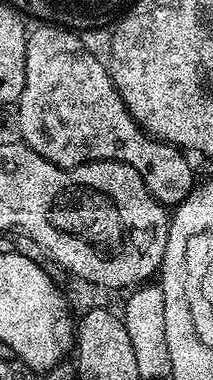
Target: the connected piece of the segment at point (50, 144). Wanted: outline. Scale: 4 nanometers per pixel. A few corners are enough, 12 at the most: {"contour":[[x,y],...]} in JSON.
{"contour":[[67,27],[26,37],[17,135],[58,168],[124,162],[164,206],[191,157],[132,118]]}

